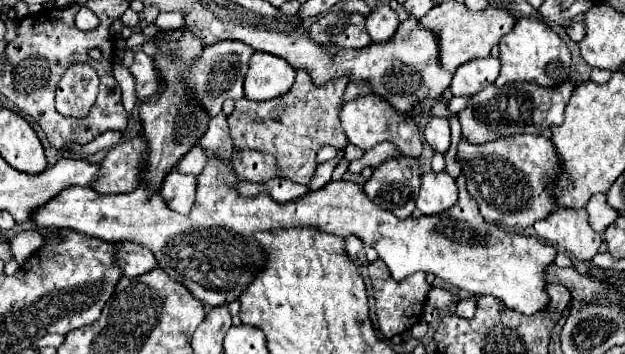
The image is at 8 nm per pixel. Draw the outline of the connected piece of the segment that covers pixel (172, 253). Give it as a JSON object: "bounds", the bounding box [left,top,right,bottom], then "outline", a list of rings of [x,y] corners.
{"bounds":[32,113,556,315],"outline":[[[224,113],[210,119],[208,131],[200,139],[200,147],[212,151],[214,159],[210,159],[198,175],[198,193],[188,215],[176,213],[158,191],[152,193],[146,187],[118,195],[100,195],[92,187],[72,187],[40,207],[32,219],[48,231],[68,227],[108,243],[132,241],[150,249],[158,259],[158,265],[210,309],[236,301],[264,269],[266,253],[254,235],[282,227],[314,227],[342,239],[354,235],[364,245],[376,249],[396,281],[406,279],[416,271],[434,273],[446,283],[472,295],[492,295],[504,301],[508,309],[524,315],[532,315],[548,303],[544,269],[556,257],[556,249],[542,243],[538,237],[488,225],[480,217],[476,201],[466,191],[464,169],[456,179],[460,189],[456,209],[436,217],[422,215],[420,219],[398,219],[392,211],[372,203],[360,185],[344,179],[330,181],[322,189],[310,191],[288,203],[278,203],[268,193],[242,197],[236,189],[240,177],[228,161],[234,147],[228,137]]]}

